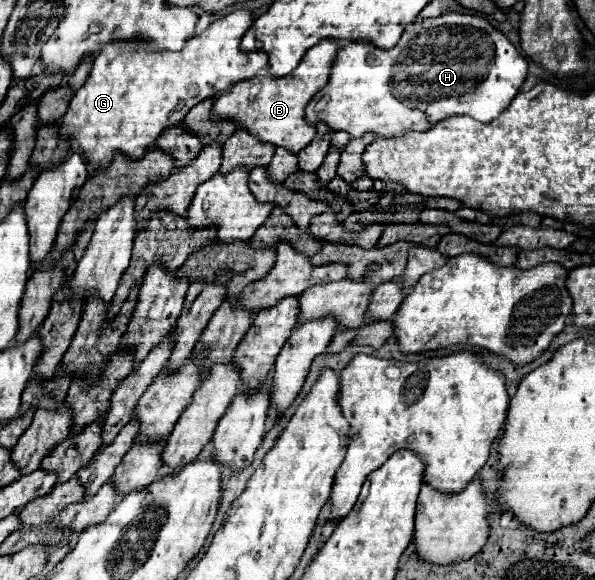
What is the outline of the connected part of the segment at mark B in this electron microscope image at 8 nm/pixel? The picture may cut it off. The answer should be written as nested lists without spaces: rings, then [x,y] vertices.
[[[324,38],[304,54],[296,70],[292,70],[282,78],[274,78],[266,74],[266,76],[254,76],[250,80],[236,82],[228,92],[220,94],[214,100],[212,118],[234,120],[236,126],[242,126],[248,132],[256,134],[258,140],[262,142],[282,146],[290,152],[300,152],[316,136],[316,128],[304,118],[304,108],[308,106],[312,96],[328,84],[336,54],[338,54],[338,40]]]

